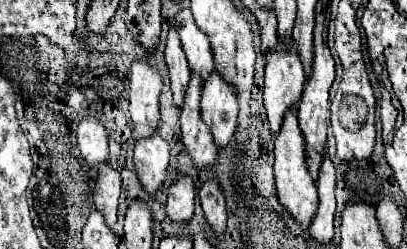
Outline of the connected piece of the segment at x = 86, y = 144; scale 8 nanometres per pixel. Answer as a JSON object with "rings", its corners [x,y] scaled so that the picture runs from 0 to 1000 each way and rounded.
{"rings":[[[209,466],[194,490],[194,514],[189,514],[189,594],[199,610],[199,635],[224,675],[229,667],[248,667],[253,651],[263,651],[263,635],[268,635],[263,530],[258,530],[258,506],[243,498],[238,474]]]}

